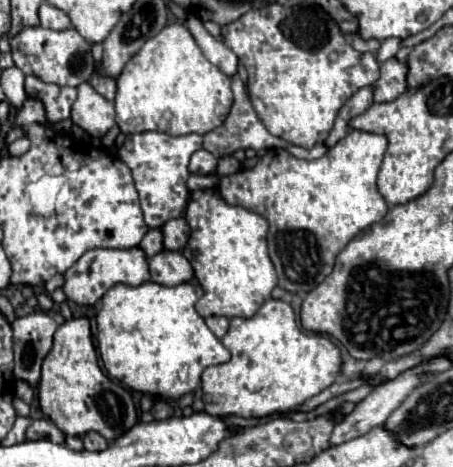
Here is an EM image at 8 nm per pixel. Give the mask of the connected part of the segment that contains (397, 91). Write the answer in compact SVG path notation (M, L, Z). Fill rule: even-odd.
M395 57L381 63L381 77L371 85L373 101L375 103L393 101L399 95L403 95L407 89L405 79L407 79L407 67L403 63L399 63Z

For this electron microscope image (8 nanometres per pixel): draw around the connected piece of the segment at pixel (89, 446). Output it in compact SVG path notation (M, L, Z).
M93 431L83 437L83 443L85 443L85 449L87 449L87 451L103 451L103 449L107 449L107 445L109 445L99 433L93 433Z

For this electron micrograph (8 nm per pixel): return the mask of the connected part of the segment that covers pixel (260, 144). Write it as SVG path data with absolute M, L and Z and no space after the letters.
M237 73L231 77L231 87L233 87L235 103L233 103L233 107L231 107L229 117L225 119L225 123L223 123L221 127L217 127L217 129L213 129L213 131L209 131L209 133L205 135L203 147L205 147L209 153L213 153L213 155L217 155L217 157L225 157L225 155L235 153L237 149L255 149L255 151L259 151L259 149L281 147L281 149L289 151L291 155L295 155L297 159L319 159L321 155L325 155L327 147L325 147L323 143L321 143L321 145L315 145L313 149L303 149L303 147L297 147L297 145L293 145L293 143L289 143L289 141L285 141L285 139L281 139L281 137L271 135L271 133L265 129L265 125L257 119L257 113L253 111L251 101L249 101L249 97L247 97L245 85L243 85L243 81L239 79Z

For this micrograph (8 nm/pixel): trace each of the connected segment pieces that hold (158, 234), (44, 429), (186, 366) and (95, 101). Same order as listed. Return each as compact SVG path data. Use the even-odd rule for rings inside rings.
M149 229L139 247L141 247L141 249L147 253L147 257L151 259L153 255L157 255L157 253L163 251L161 241L163 241L163 231L161 231L161 229Z
M37 419L31 421L31 425L27 427L25 433L27 441L35 441L35 439L49 439L53 443L65 443L65 435L55 427L55 423L51 423L49 419Z
M117 283L111 287L103 299L101 309L97 313L97 345L101 361L107 373L119 381L123 381L129 389L151 393L163 399L179 399L185 393L193 393L201 383L201 373L207 367L221 365L229 361L229 351L221 345L221 341L211 333L203 317L195 311L195 303L203 295L200 285L183 283L177 287L165 287L159 283L143 283L137 287Z
M89 83L77 87L77 99L71 107L71 119L91 137L105 137L115 125L115 107L107 99L101 99Z

